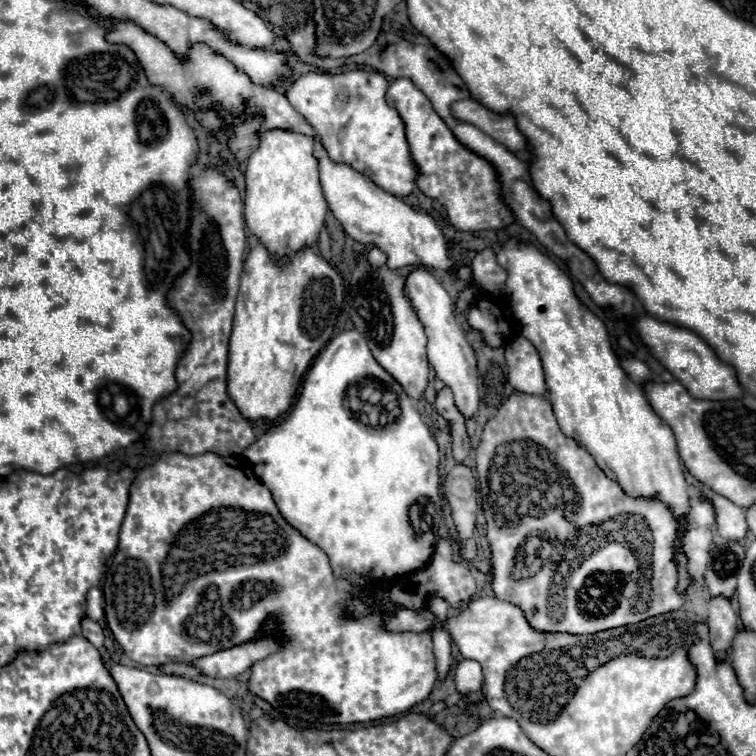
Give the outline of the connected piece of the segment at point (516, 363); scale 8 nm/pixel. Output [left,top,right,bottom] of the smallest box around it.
[506,335,546,395]

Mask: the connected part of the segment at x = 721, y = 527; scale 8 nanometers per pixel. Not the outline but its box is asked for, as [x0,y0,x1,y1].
[706,491,748,541]

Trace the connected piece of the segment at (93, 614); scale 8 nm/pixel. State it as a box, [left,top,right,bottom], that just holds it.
[88,587,104,621]

